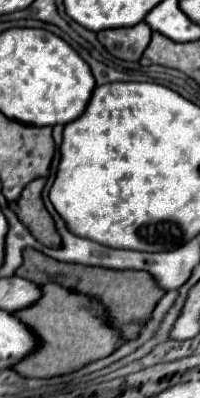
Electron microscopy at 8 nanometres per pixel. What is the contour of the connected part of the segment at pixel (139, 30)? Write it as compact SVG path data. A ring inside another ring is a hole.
M140 22L130 28L114 28L114 30L102 30L98 32L98 40L104 44L104 48L116 56L116 58L128 58L130 62L136 62L142 52L146 50L150 42L150 26L146 22Z

